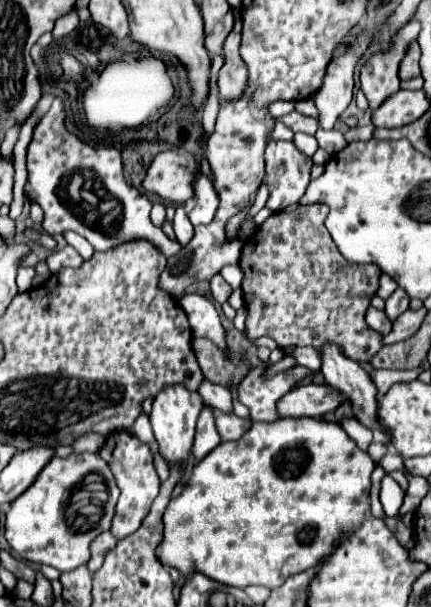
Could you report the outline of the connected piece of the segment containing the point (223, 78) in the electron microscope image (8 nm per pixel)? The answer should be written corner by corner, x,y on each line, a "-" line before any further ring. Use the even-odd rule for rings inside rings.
238,16
232,26
232,34
228,34
224,40
224,66
220,68
220,74
218,74
218,90
222,100
238,98
246,88
248,70
238,52
240,32
242,32
242,18

